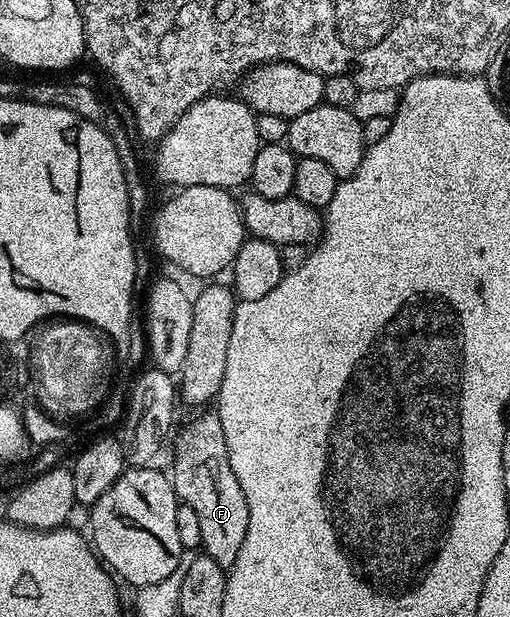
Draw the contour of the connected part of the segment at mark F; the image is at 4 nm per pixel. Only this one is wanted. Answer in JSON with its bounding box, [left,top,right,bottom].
[170,411,248,570]

